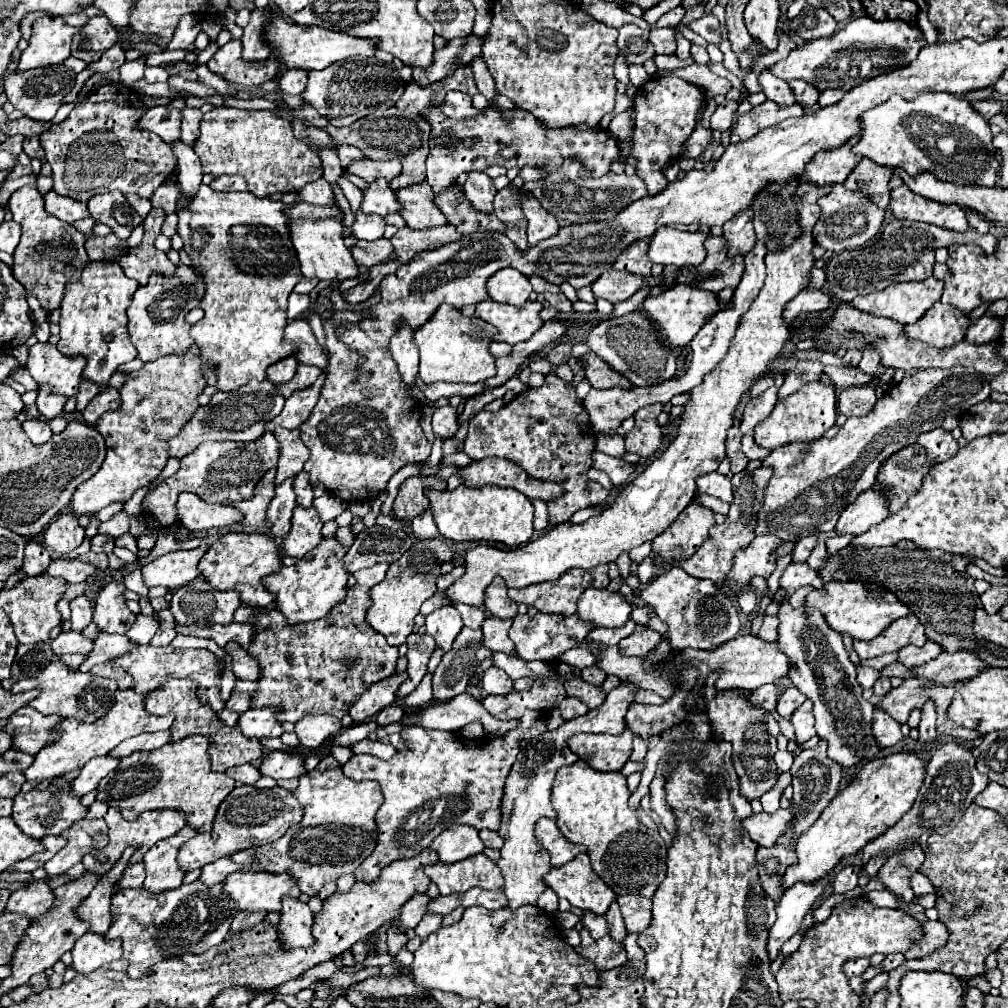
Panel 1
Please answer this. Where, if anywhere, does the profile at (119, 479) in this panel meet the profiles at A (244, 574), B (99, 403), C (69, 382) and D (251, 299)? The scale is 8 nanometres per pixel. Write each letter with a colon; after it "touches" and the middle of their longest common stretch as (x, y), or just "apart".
A: apart
B: touches (112, 410)
C: apart
D: touches (199, 363)

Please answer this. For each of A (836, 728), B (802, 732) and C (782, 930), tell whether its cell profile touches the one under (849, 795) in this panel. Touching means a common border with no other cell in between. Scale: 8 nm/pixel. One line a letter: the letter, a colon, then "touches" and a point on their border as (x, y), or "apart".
A: touches (866, 762)
B: apart
C: touches (809, 881)

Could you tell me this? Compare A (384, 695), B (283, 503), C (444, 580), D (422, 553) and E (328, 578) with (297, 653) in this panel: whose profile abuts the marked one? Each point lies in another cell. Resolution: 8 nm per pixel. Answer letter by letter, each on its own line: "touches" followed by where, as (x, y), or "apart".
A: touches (367, 687)
B: apart
C: apart
D: touches (368, 608)
E: touches (308, 620)

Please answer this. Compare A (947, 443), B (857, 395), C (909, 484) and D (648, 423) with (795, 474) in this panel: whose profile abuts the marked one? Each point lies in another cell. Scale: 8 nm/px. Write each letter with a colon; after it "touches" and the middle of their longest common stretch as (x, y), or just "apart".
A: touches (927, 430)
B: touches (866, 414)
C: touches (889, 456)
D: apart

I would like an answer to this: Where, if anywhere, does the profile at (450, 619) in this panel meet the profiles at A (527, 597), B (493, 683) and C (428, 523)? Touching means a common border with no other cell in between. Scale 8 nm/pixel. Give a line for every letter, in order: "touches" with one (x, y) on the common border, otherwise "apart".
A: apart
B: apart
C: apart

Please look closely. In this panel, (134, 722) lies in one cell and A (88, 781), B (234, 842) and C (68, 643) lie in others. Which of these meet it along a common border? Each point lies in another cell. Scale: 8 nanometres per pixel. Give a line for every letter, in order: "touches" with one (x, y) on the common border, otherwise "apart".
A: touches (93, 757)
B: apart
C: apart

